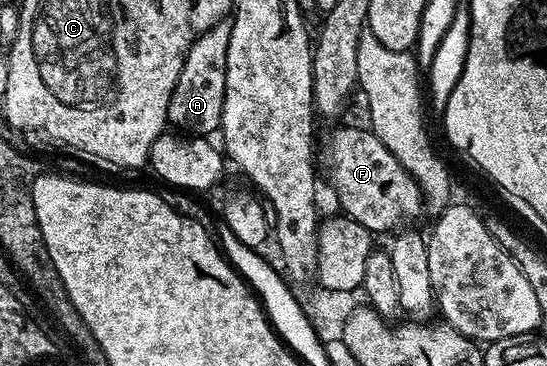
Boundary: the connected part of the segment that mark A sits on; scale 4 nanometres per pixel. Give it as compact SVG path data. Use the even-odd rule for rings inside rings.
M230 22L213 25L204 35L198 35L183 59L181 77L167 106L167 121L172 128L188 136L214 136L220 130L225 105L225 69L229 57Z

